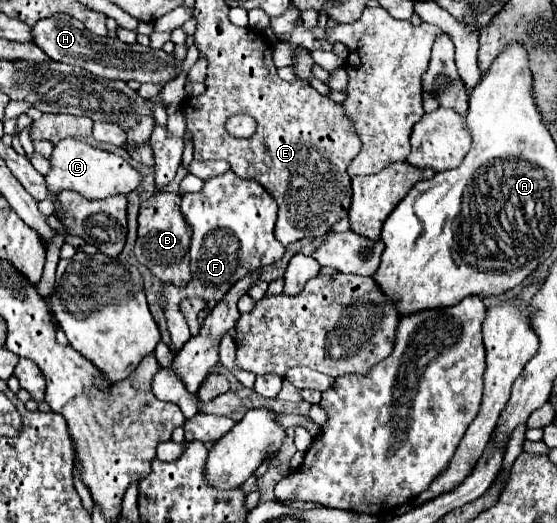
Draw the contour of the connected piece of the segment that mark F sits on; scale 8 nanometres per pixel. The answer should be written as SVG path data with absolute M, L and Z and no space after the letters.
M233 171L217 175L205 181L199 193L189 193L183 197L181 211L187 223L193 227L191 237L191 273L193 279L185 287L173 287L165 283L165 317L175 349L185 345L191 337L187 323L179 311L179 303L187 297L201 297L207 303L219 301L231 289L233 283L243 279L247 273L261 269L261 265L271 265L279 261L285 247L275 239L273 227L277 219L275 199L255 181L241 179Z

